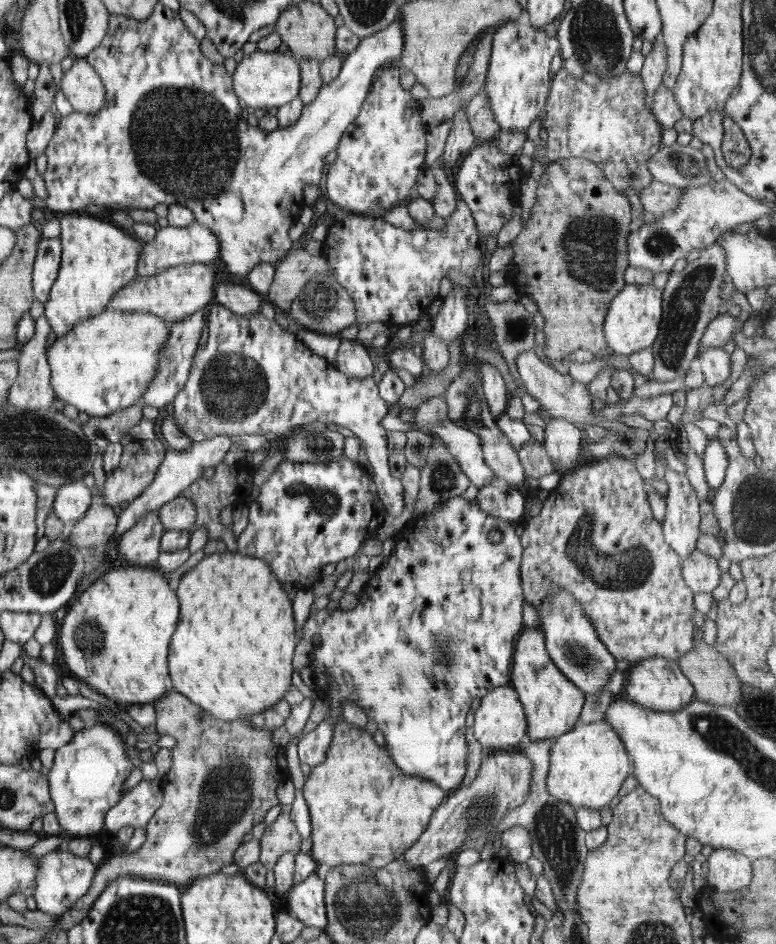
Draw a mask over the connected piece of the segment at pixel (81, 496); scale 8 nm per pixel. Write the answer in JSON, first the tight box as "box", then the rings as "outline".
{"box":[53,482,91,522],"outline":[[[70,482],[59,486],[53,503],[53,511],[63,522],[78,522],[90,508],[91,488],[82,482]]]}

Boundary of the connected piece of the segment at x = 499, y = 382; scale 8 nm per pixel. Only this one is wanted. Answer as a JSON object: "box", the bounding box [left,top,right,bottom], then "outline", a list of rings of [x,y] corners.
{"box":[479,360,511,419],"outline":[[[483,360],[479,361],[479,364],[485,399],[492,416],[496,419],[506,413],[511,396],[507,391],[504,377],[498,372],[498,369]]]}

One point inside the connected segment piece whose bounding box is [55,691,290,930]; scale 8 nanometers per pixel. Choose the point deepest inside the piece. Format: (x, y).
(223, 779)

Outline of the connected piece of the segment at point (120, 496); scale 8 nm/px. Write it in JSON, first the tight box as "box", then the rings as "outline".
{"box":[104,438,169,507],"outline":[[[136,438],[128,445],[123,446],[123,453],[119,465],[110,473],[107,473],[104,485],[104,502],[106,505],[114,507],[122,502],[130,502],[144,492],[154,480],[155,472],[161,465],[165,454],[169,448],[165,448],[158,439]]]}

